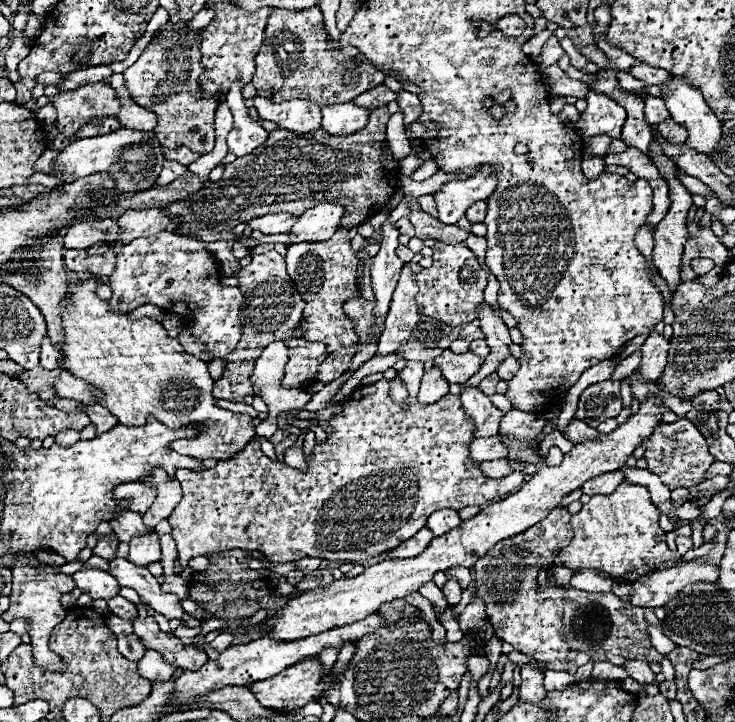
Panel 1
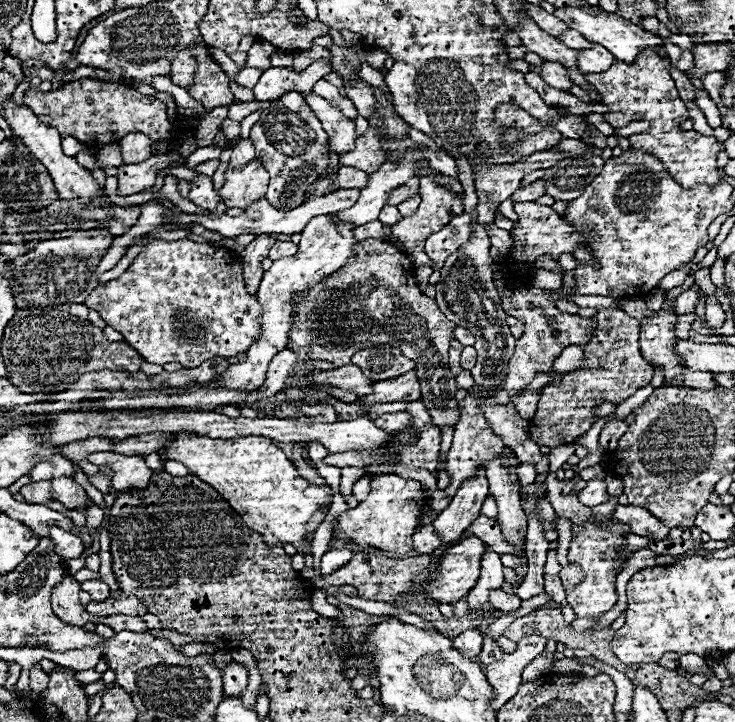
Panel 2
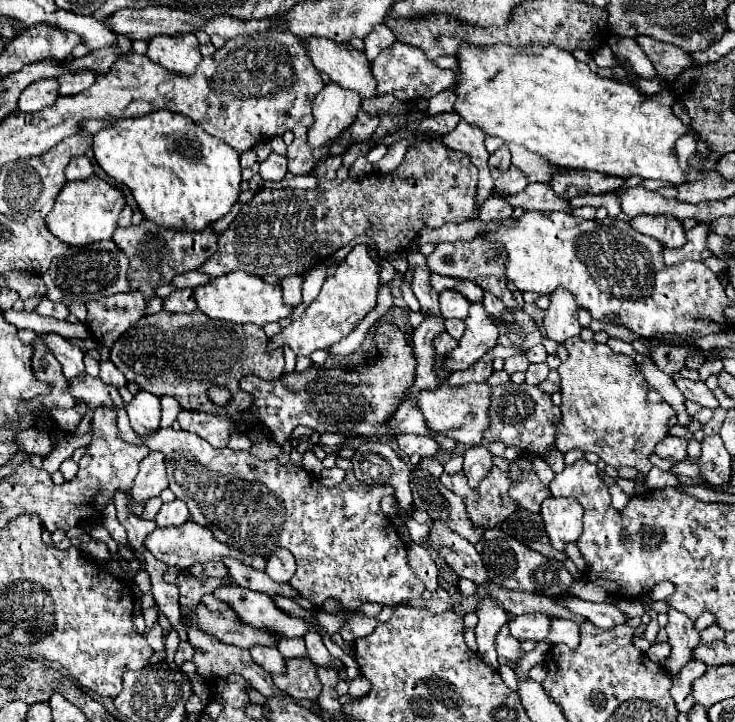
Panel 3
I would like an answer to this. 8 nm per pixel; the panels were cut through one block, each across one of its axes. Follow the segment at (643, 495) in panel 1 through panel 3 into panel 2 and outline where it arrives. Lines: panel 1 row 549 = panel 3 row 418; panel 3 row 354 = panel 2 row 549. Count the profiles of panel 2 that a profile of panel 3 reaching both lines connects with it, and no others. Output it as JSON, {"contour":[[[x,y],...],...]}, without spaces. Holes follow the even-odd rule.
{"contour":[[[551,472],[546,478],[547,496],[554,506],[556,514],[568,518],[572,522],[572,526],[582,526],[582,532],[576,534],[570,542],[568,560],[580,564],[586,576],[584,576],[580,586],[576,586],[572,592],[568,592],[568,602],[570,602],[572,610],[576,612],[576,616],[580,616],[580,618],[582,616],[598,616],[598,614],[608,612],[618,600],[616,576],[624,570],[626,562],[632,558],[632,554],[622,554],[622,550],[626,546],[624,536],[630,534],[630,526],[614,520],[614,510],[616,510],[616,504],[618,504],[614,496],[610,496],[610,500],[600,504],[600,506],[588,508],[588,506],[580,504],[578,496],[574,492],[564,496],[562,488],[560,488],[560,481],[556,479],[556,473],[551,474]]]}

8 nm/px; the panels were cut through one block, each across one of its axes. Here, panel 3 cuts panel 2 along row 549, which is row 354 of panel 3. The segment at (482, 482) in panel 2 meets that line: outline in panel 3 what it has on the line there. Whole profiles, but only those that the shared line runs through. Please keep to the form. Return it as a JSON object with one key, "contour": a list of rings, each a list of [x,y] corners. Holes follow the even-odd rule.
{"contour":[[[442,332],[442,334],[438,334],[436,338],[434,338],[434,348],[436,348],[436,356],[446,356],[446,354],[450,354],[454,348],[458,346],[458,340],[454,340],[450,334],[446,334],[446,332]]]}

